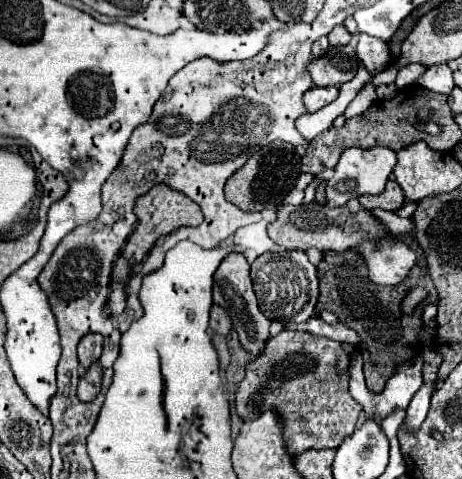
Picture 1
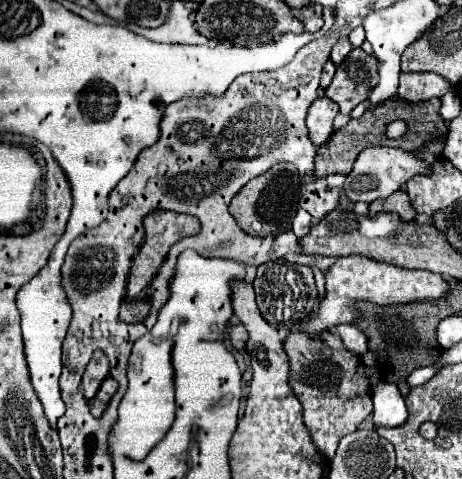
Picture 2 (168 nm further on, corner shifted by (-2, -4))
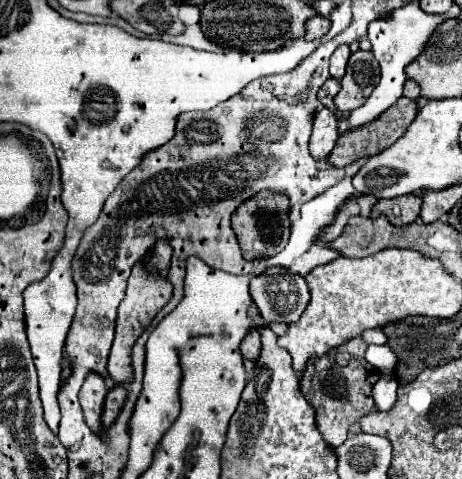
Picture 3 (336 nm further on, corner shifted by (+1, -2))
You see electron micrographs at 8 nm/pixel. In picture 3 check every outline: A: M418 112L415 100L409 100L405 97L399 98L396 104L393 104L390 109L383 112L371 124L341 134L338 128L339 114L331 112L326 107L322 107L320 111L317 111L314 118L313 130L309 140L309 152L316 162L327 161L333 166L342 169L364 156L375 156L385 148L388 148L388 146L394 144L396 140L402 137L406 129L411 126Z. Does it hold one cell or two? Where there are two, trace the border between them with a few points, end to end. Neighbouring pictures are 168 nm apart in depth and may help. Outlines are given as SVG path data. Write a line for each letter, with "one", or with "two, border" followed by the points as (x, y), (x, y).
A: two, border (341, 134), (326, 158), (327, 160)

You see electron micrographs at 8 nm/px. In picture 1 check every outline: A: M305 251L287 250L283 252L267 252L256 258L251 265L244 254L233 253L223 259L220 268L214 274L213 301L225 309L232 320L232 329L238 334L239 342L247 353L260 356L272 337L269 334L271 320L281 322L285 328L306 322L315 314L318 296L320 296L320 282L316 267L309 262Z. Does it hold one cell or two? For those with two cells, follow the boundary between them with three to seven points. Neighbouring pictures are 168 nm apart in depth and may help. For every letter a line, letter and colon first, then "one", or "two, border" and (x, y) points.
A: two, border (250, 265), (249, 275), (257, 305), (270, 321)

